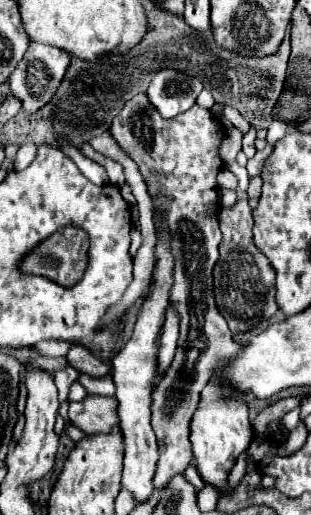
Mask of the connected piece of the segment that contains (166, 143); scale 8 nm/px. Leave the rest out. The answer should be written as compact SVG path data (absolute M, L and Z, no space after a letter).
M144 93L132 97L114 117L110 133L142 173L148 193L154 199L154 223L156 219L166 219L164 225L170 235L174 235L174 243L170 243L174 251L174 287L170 287L170 301L180 317L180 337L174 361L154 391L150 421L160 453L154 487L162 489L170 477L184 473L192 463L192 445L188 439L190 421L208 377L214 373L216 365L226 359L226 353L240 349L240 345L232 341L226 319L216 309L212 291L212 269L218 261L218 243L222 239L216 219L220 209L216 175L222 167L218 155L222 135L220 123L208 109L194 105L174 119L162 119Z

